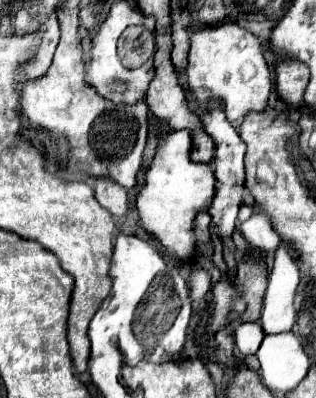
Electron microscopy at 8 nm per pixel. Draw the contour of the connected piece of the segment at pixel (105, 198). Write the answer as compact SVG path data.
M94 178L94 190L100 206L106 208L114 218L122 218L128 212L130 204L126 190L116 182L110 182L108 178Z

